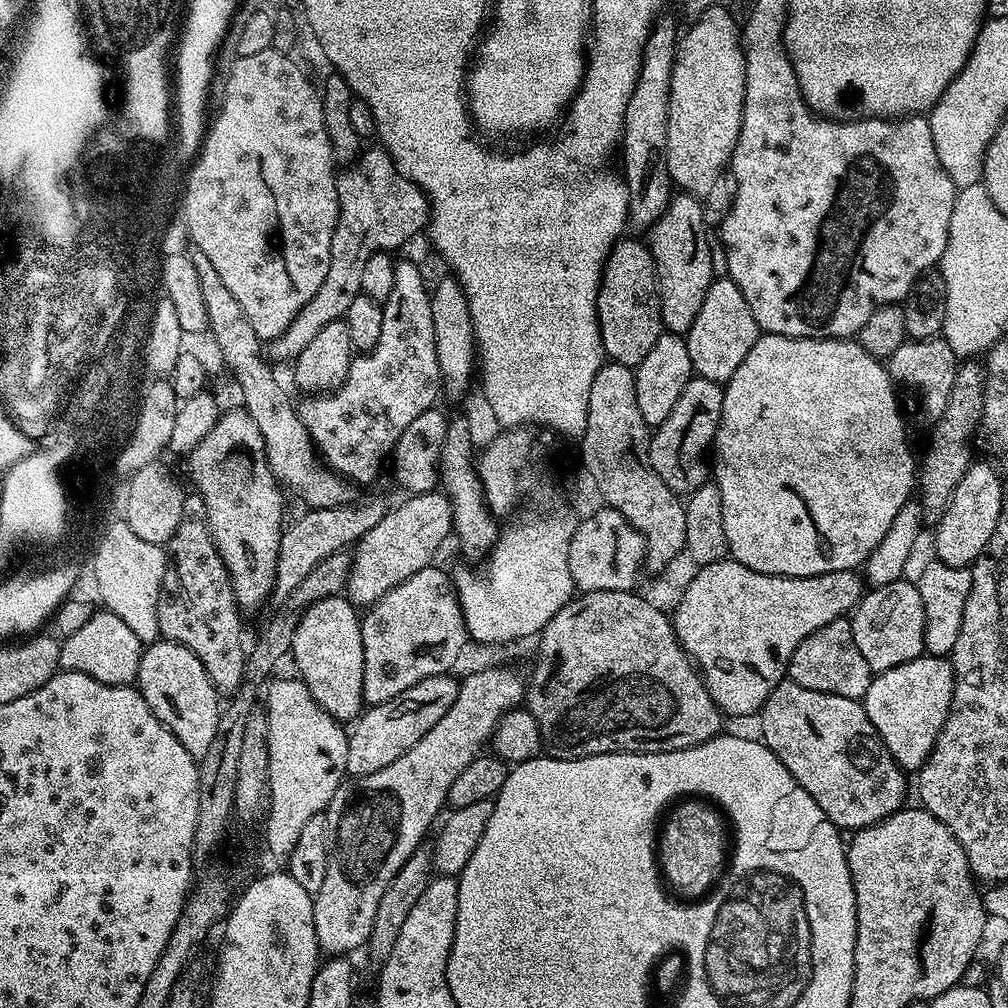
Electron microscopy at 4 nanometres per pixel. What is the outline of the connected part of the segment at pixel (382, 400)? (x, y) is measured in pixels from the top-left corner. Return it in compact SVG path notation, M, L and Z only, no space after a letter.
M396 260L394 270L394 290L383 300L382 334L378 334L378 346L370 352L356 354L352 365L342 382L342 386L327 394L312 394L298 404L301 422L308 431L308 437L316 446L316 451L325 464L356 484L372 484L384 472L384 464L389 463L402 430L418 418L427 408L437 403L436 395L441 395L442 385L438 370L438 350L434 350L434 314L430 314L432 297L429 285L424 285L424 276L412 260Z

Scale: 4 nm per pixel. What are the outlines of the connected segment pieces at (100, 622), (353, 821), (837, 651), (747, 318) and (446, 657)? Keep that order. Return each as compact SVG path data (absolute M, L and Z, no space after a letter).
M93 611L90 622L75 634L63 637L60 646L60 667L65 672L81 672L103 684L131 685L138 674L142 645L138 634L113 612Z
M487 666L478 673L465 676L460 680L460 693L454 706L442 714L434 730L427 732L390 766L361 777L353 783L356 784L353 788L345 787L334 794L326 809L332 824L330 862L326 866L322 890L314 893L312 898L314 934L321 953L329 957L342 956L367 945L368 935L374 926L374 914L378 914L378 898L382 898L386 886L390 886L390 878L402 870L406 858L410 858L410 854L414 854L425 843L424 835L435 822L440 807L445 807L450 786L454 786L454 778L458 778L458 774L462 774L462 770L466 770L466 766L470 766L470 762L474 762L485 751L501 718L519 709L525 700L525 677L523 680L512 668Z
M841 618L822 626L822 630L814 630L814 634L801 642L788 663L787 679L798 686L806 686L806 690L863 701L866 690L870 690L873 675L870 666L866 666L866 658L862 658L854 643L851 619Z
M713 279L706 298L702 298L702 310L698 310L698 318L694 318L686 333L693 373L721 386L727 384L761 335L760 327L750 314L750 306L746 306L746 298L742 298L742 290L730 279Z
M436 567L418 570L418 574L394 586L394 590L363 613L360 629L365 705L385 704L426 678L453 671L459 651L466 643L464 614L453 588L453 577Z

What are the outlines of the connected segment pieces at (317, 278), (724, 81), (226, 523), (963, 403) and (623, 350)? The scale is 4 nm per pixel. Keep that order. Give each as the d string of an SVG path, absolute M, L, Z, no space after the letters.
M270 47L262 50L262 54L238 56L230 71L229 80L225 84L225 92L219 101L220 113L211 117L206 128L206 135L199 148L199 153L186 176L186 183L182 188L182 206L184 202L184 224L188 227L188 236L200 247L199 255L210 262L210 266L218 272L222 286L230 290L234 302L246 314L246 322L254 326L254 334L261 342L267 342L280 336L294 322L294 318L310 298L322 286L326 278L326 270L330 270L330 246L334 238L334 230L338 222L338 175L337 165L332 155L332 143L326 130L326 118L322 118L322 102L320 92L308 81L308 76L292 61L291 55L278 52Z
M723 6L706 10L698 19L691 21L689 32L683 33L676 49L674 74L670 78L670 114L668 115L668 147L666 159L673 185L680 184L689 196L704 195L720 180L720 175L731 165L732 155L738 142L744 113L746 90L746 62L741 29Z
M246 410L239 411L225 411L202 442L188 453L186 463L200 491L199 499L204 501L208 531L230 574L236 606L248 613L262 607L274 592L284 496L265 457L254 418Z
M964 358L959 361L954 378L954 390L950 390L950 402L942 410L940 419L935 421L932 432L932 445L922 456L922 467L918 472L918 484L924 487L922 504L929 513L939 514L950 502L962 474L974 463L972 456L972 431L978 428L982 398L984 397L984 369L979 359Z
M621 239L612 250L608 263L600 274L600 288L596 292L596 321L604 355L609 361L635 369L650 354L650 346L658 342L660 323L660 290L656 286L656 263L651 247L636 240Z

